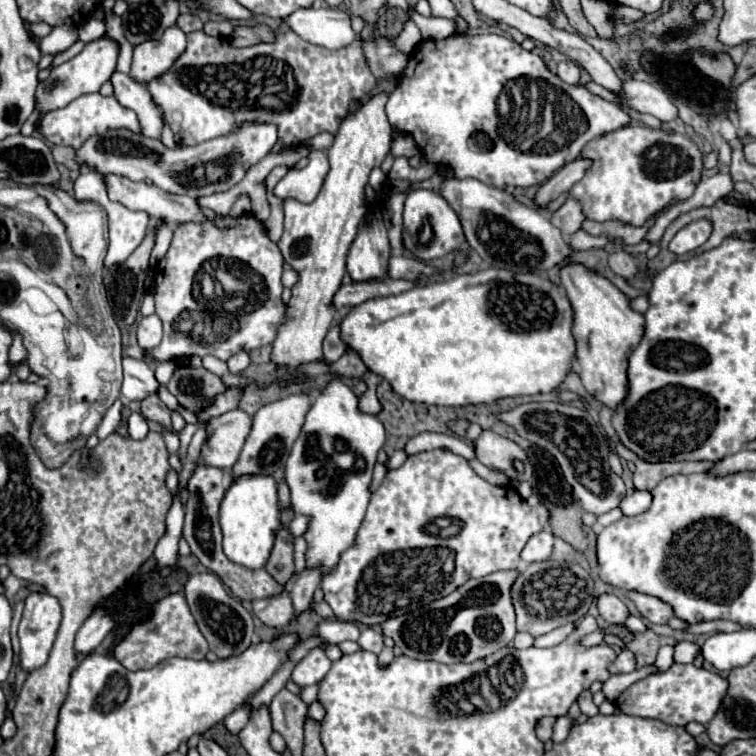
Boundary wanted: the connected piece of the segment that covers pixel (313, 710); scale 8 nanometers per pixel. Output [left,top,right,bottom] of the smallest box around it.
[307,701,325,723]

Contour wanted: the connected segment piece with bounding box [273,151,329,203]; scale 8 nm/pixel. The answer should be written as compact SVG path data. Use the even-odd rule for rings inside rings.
M323 151L309 153L309 165L303 169L291 167L287 175L275 185L275 195L281 199L297 199L301 203L311 203L329 171L329 161Z

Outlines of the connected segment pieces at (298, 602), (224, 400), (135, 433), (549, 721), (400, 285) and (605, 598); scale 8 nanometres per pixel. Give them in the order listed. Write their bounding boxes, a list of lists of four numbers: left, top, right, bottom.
[[289,569,321,615],[195,387,243,421],[127,413,149,439],[537,717,555,741],[333,279,413,309],[597,593,629,625]]

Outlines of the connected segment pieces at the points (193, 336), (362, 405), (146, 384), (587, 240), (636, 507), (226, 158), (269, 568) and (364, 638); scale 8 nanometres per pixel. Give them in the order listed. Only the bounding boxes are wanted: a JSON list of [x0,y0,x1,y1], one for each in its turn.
[[147,213,289,363],[359,387,381,413],[121,357,159,401],[571,233,607,249],[621,491,651,515],[77,121,277,197],[265,529,295,585],[357,627,383,653]]

